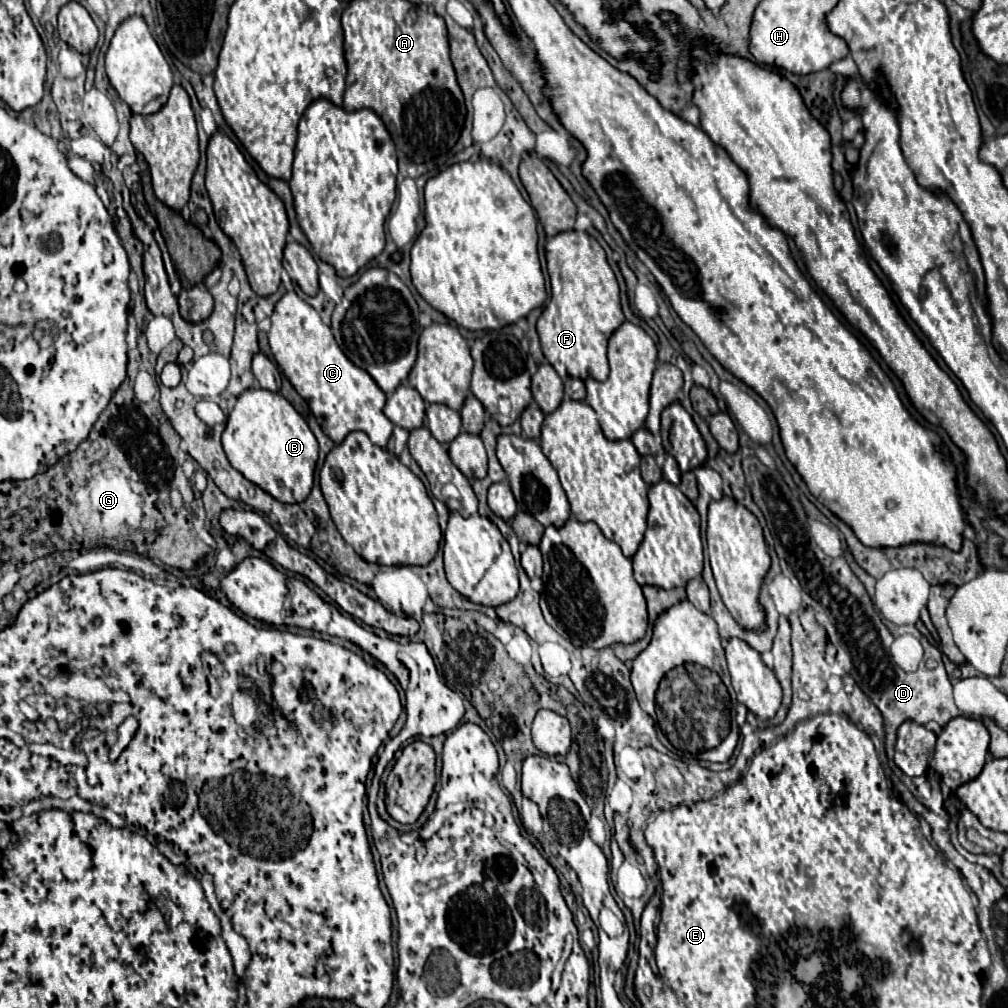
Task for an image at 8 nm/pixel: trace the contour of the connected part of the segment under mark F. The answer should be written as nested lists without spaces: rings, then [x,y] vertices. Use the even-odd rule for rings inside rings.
[[[572,229],[548,239],[546,261],[552,297],[536,323],[544,357],[562,379],[572,375],[604,381],[608,377],[606,345],[610,335],[624,321],[618,281],[606,261],[606,253],[586,231]]]

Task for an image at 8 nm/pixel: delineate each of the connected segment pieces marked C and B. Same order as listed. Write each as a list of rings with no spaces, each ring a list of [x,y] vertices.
[[[286,291],[282,295],[282,299],[276,303],[274,313],[270,315],[270,321],[272,321],[272,329],[268,331],[268,341],[270,341],[272,355],[274,355],[276,363],[278,363],[278,367],[282,369],[282,373],[288,377],[288,381],[300,393],[300,397],[306,399],[310,411],[318,419],[322,431],[334,443],[344,441],[344,437],[350,431],[364,431],[374,445],[386,447],[386,443],[388,443],[388,439],[392,435],[392,421],[388,417],[384,417],[384,413],[382,413],[386,395],[384,395],[384,391],[376,385],[376,381],[364,369],[356,367],[344,355],[344,351],[338,347],[338,343],[336,343],[330,327],[322,323],[320,313],[312,305],[308,305],[304,299],[300,299],[296,295],[296,291]]]
[[[250,387],[240,393],[234,409],[228,413],[226,429],[222,433],[222,447],[230,465],[248,481],[270,493],[274,499],[282,503],[300,503],[308,497],[314,483],[314,467],[318,461],[318,441],[310,431],[306,419],[280,393],[262,387]]]

